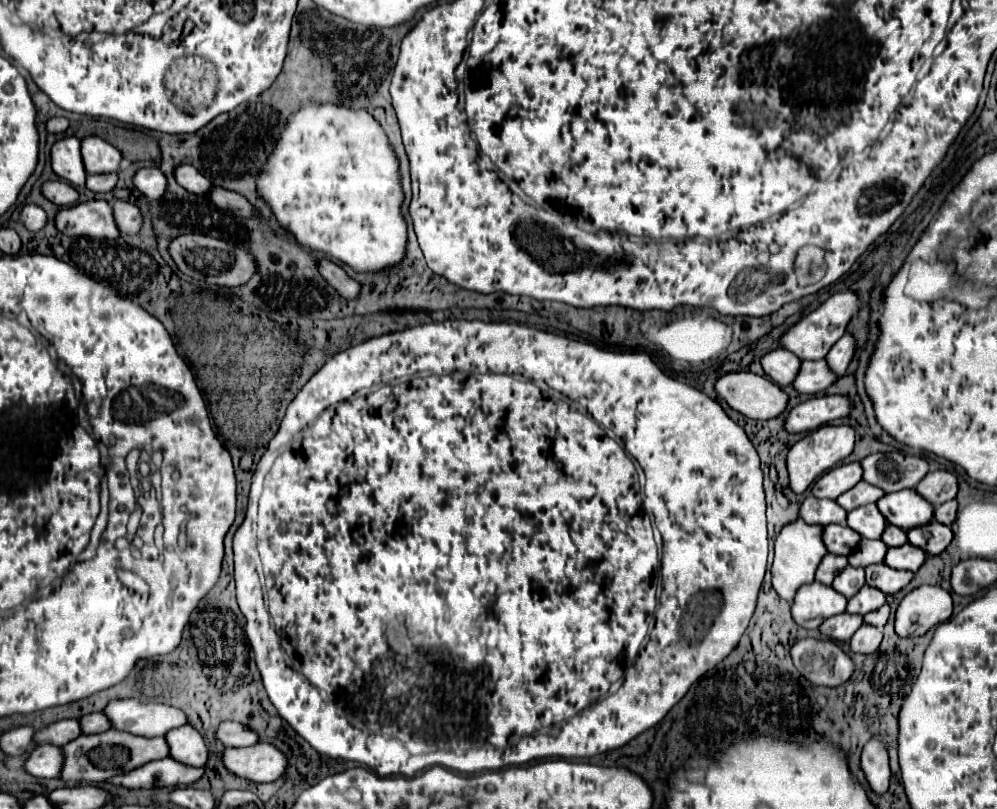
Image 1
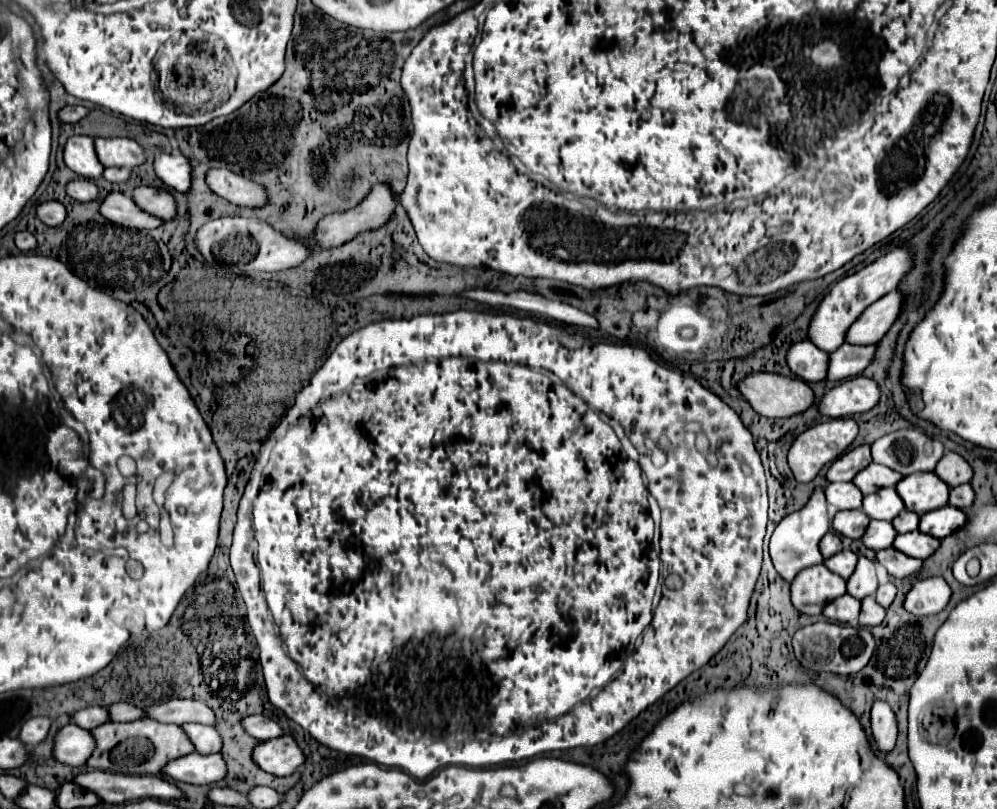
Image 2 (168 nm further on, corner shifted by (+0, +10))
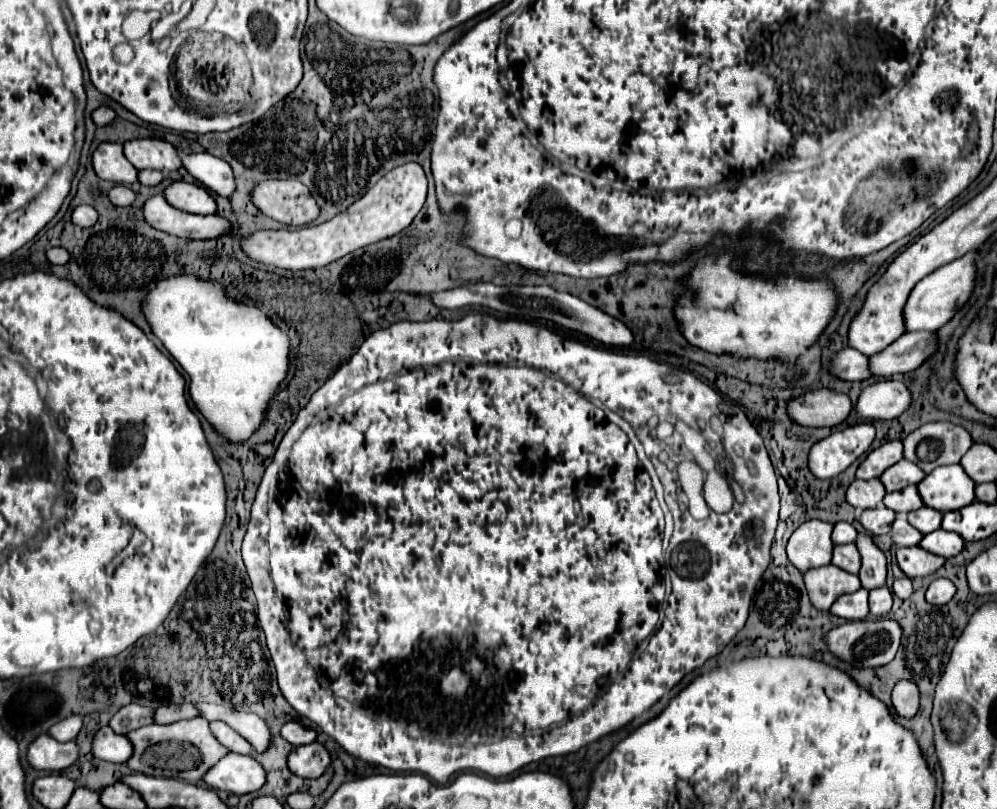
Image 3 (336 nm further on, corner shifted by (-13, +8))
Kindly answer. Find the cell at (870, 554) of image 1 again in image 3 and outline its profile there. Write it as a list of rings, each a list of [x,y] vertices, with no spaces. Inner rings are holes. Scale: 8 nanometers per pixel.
[[[899,514],[897,520],[893,522],[891,534],[893,534],[893,542],[897,546],[917,546],[923,538],[923,534],[917,532],[917,528],[913,528],[903,514]]]

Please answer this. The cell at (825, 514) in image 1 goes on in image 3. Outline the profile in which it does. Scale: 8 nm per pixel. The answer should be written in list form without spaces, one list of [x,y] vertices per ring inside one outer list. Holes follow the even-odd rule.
[[[857,478],[847,488],[847,502],[859,510],[877,508],[877,506],[881,506],[885,494],[887,494],[885,486],[881,484],[879,478],[871,478],[871,480],[859,480]]]

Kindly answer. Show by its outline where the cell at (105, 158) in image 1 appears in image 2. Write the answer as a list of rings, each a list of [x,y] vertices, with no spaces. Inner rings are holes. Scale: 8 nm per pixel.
[[[94,138],[94,148],[102,166],[134,168],[144,162],[144,150],[130,138]]]

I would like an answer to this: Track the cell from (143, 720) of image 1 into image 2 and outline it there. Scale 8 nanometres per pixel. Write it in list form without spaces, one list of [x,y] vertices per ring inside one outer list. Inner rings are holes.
[[[170,698],[166,702],[152,704],[144,708],[146,718],[152,718],[156,722],[164,724],[186,724],[186,722],[200,722],[200,724],[214,724],[212,710],[198,700],[182,700],[182,698]]]

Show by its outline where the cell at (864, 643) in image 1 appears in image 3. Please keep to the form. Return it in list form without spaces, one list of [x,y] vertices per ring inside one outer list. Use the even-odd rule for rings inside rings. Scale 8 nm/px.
[[[887,586],[869,590],[869,612],[873,618],[881,618],[881,616],[889,614],[891,604],[893,604],[893,594]]]

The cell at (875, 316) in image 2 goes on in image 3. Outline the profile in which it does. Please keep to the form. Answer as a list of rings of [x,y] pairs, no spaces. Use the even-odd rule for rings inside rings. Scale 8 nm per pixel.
[[[969,252],[941,268],[937,268],[935,272],[931,272],[929,276],[925,276],[911,292],[907,304],[905,304],[905,326],[907,332],[913,330],[939,330],[941,326],[945,326],[955,312],[965,306],[969,302],[969,298],[973,296],[975,290],[975,282],[977,282],[977,264],[975,264],[977,252]]]

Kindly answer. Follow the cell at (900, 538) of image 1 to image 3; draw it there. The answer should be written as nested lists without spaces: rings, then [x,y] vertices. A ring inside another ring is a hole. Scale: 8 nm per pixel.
[[[923,506],[921,510],[909,512],[909,524],[915,526],[921,534],[929,534],[929,532],[941,528],[941,520],[943,520],[943,514],[933,508],[927,508],[927,506]]]

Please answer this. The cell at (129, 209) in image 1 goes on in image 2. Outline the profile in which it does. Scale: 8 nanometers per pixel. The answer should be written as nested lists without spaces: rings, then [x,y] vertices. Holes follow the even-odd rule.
[[[148,186],[134,188],[132,200],[140,210],[148,212],[150,216],[162,218],[162,220],[170,220],[176,214],[174,198],[166,190],[156,190],[156,188],[148,188]]]

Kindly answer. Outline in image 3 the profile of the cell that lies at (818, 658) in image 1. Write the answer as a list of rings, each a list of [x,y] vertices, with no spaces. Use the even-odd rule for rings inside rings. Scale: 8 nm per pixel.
[[[857,620],[829,630],[825,642],[831,648],[831,652],[837,654],[841,660],[859,668],[875,668],[885,666],[895,658],[901,644],[901,636],[903,630],[895,620]]]

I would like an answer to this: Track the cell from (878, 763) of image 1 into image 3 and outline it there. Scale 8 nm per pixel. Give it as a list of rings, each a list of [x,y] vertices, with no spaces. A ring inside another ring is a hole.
[[[899,680],[893,688],[893,708],[903,718],[913,718],[919,710],[919,688],[913,680]]]

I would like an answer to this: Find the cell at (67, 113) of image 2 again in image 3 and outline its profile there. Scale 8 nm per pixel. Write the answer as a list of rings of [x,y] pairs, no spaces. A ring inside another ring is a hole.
[[[99,106],[95,112],[93,112],[93,122],[97,124],[97,126],[107,126],[107,124],[111,124],[113,120],[115,120],[115,110],[111,110],[109,106]]]

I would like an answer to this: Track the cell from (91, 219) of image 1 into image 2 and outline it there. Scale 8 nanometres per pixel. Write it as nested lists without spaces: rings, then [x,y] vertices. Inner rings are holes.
[[[110,192],[100,204],[100,214],[110,224],[124,228],[144,230],[144,228],[158,228],[160,224],[164,224],[164,220],[152,218],[150,214],[144,214],[140,208],[136,208],[132,198],[122,192]]]

